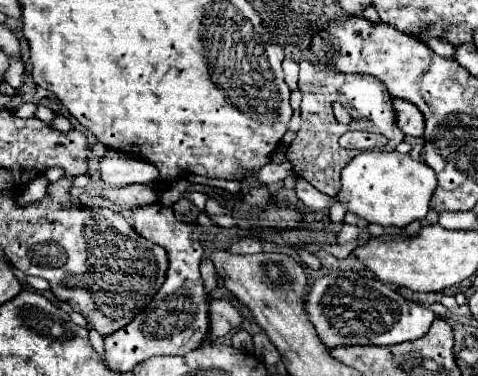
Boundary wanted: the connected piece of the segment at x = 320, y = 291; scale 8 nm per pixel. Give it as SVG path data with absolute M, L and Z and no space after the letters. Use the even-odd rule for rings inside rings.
M341 269L331 271L329 275L317 279L311 287L311 293L307 295L305 305L307 305L307 313L309 313L311 323L315 325L321 341L329 349L341 347L341 345L395 345L395 343L415 341L415 339L423 337L425 331L429 331L429 327L435 319L435 315L425 305L419 305L415 301L407 301L397 291L393 291L391 287L385 287L377 279L363 277L355 271L341 271ZM359 285L369 285L365 301L363 301L363 295L361 295L361 305L359 305Z

